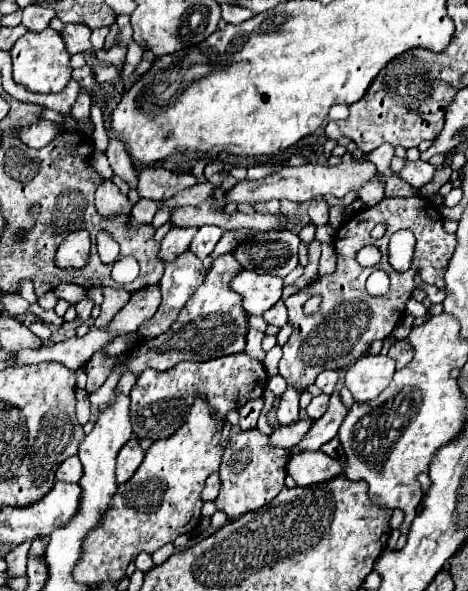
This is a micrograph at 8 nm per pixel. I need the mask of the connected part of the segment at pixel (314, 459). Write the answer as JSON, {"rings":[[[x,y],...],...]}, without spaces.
{"rings":[[[300,452],[294,454],[286,466],[286,472],[296,480],[298,486],[310,486],[318,482],[328,482],[344,474],[342,464],[324,452]]]}

